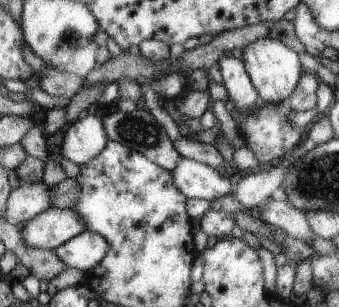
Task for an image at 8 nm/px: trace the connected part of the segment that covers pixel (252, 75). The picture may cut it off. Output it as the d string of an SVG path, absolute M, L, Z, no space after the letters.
M260 38L242 48L243 62L247 76L251 79L253 88L257 90L262 102L271 104L286 104L296 91L297 83L305 72L301 67L298 53L284 42L270 38Z

